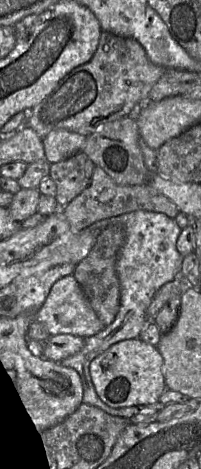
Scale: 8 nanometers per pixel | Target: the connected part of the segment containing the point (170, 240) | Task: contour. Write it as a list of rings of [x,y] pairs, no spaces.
[[[136,210],[118,216],[98,220],[81,231],[102,231],[109,225],[122,225],[125,230],[125,242],[119,251],[116,262],[116,272],[120,283],[119,311],[115,319],[108,326],[104,327],[97,334],[85,338],[85,344],[78,353],[62,360],[60,364],[65,367],[73,368],[79,373],[83,383],[83,403],[96,406],[113,416],[131,418],[139,413],[145,414],[146,409],[144,409],[144,407],[150,407],[150,404],[128,406],[124,408],[113,408],[105,404],[98,396],[92,382],[90,375],[90,363],[93,359],[106,351],[111,345],[122,340],[138,338],[142,329],[146,326],[148,321],[151,321],[147,317],[147,308],[150,305],[154,294],[165,283],[173,280],[180,275],[183,256],[178,252],[176,242],[182,229],[178,226],[173,218],[167,216],[164,213]]]

